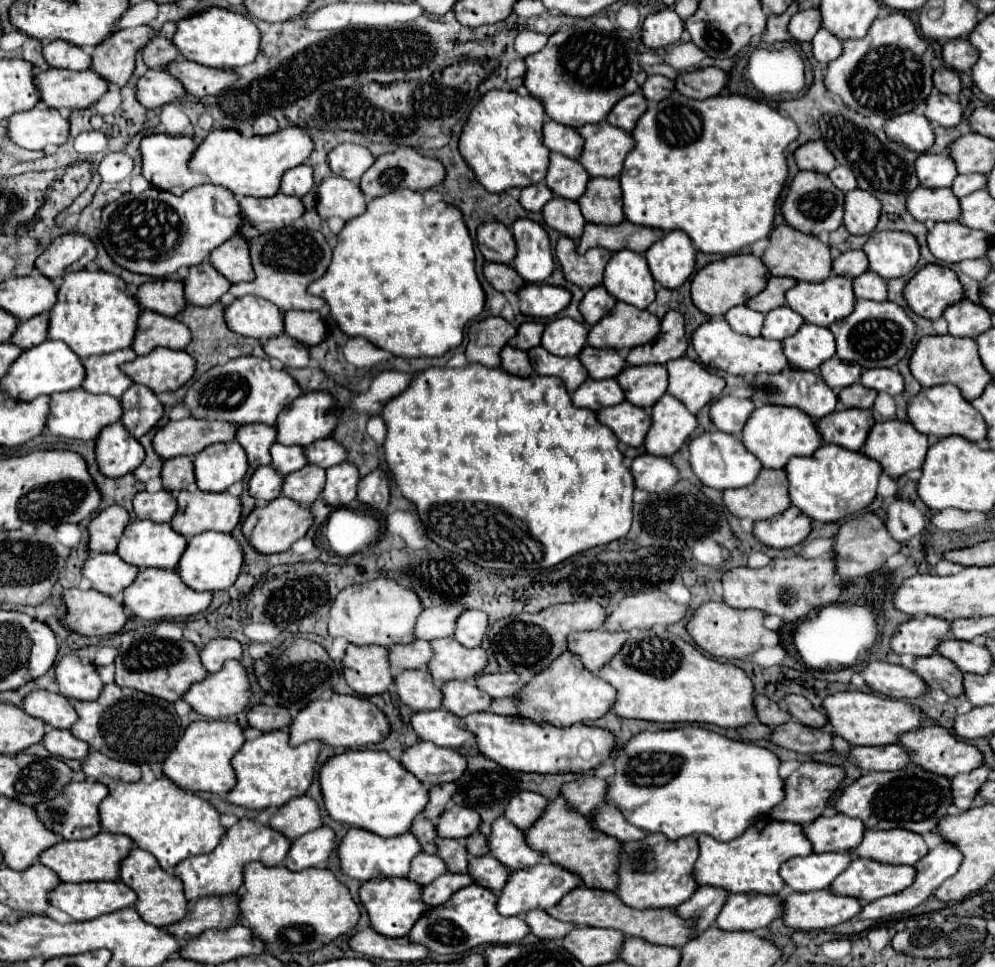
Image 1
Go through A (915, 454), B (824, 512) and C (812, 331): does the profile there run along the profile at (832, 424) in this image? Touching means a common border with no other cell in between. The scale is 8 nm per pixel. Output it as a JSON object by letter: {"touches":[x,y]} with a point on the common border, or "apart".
{"A":{"touches":[868,434]},"B":{"touches":[842,446]},"C":"apart"}

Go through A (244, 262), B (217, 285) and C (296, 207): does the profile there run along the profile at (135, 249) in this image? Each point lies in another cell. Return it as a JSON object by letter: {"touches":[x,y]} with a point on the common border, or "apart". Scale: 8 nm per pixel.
{"A":{"touches":[221,244]},"B":{"touches":[198,263]},"C":{"touches":[242,215]}}

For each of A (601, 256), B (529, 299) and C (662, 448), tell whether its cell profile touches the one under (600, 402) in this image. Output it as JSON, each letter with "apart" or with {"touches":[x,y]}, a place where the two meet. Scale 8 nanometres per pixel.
{"A":"apart","B":"apart","C":"apart"}

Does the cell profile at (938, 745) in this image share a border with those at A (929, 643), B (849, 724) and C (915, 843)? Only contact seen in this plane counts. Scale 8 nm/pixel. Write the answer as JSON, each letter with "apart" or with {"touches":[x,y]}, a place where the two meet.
{"A":"apart","B":{"touches":[906,731]},"C":"apart"}

